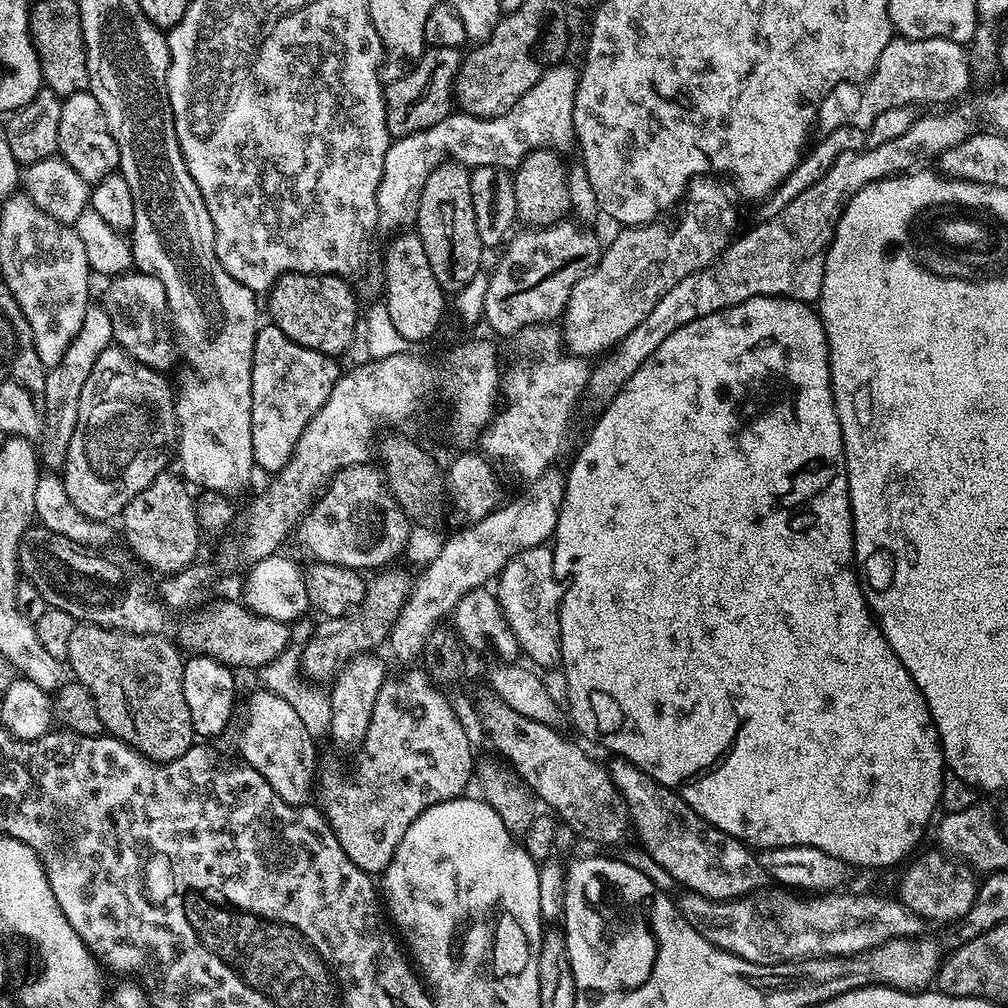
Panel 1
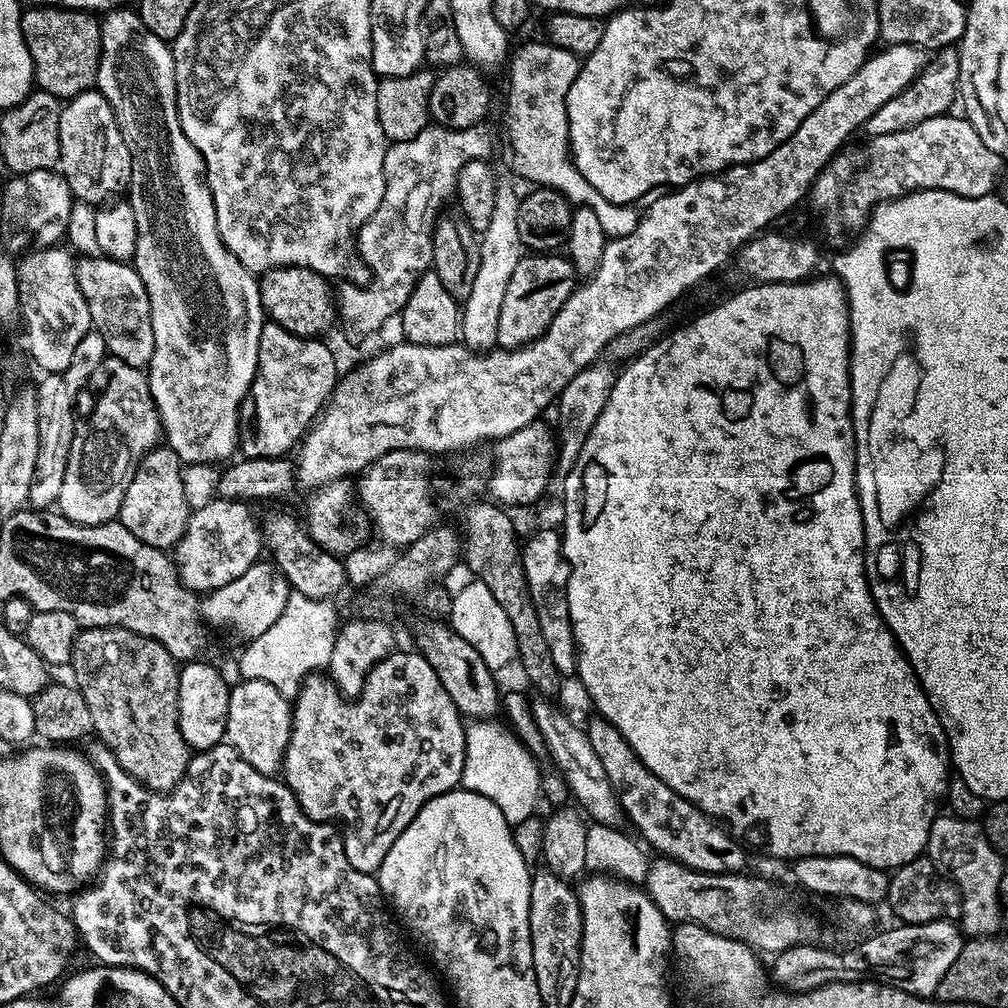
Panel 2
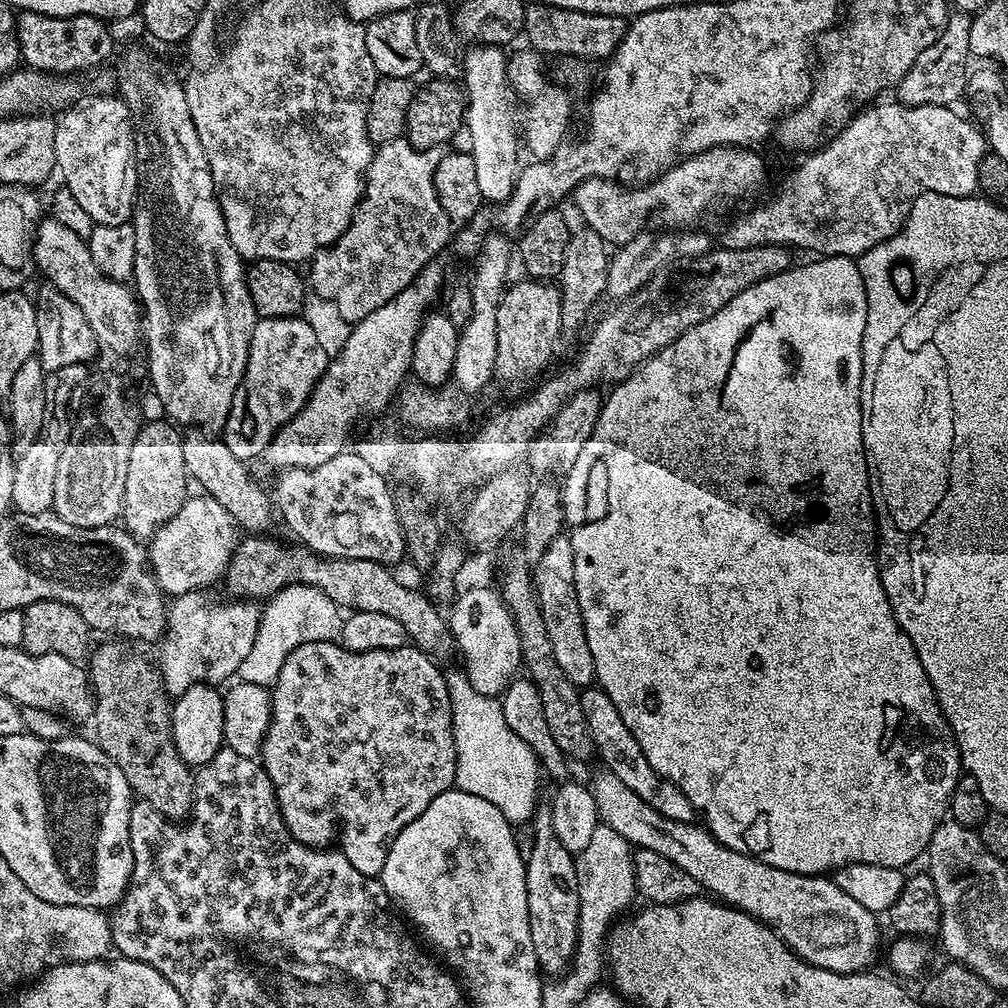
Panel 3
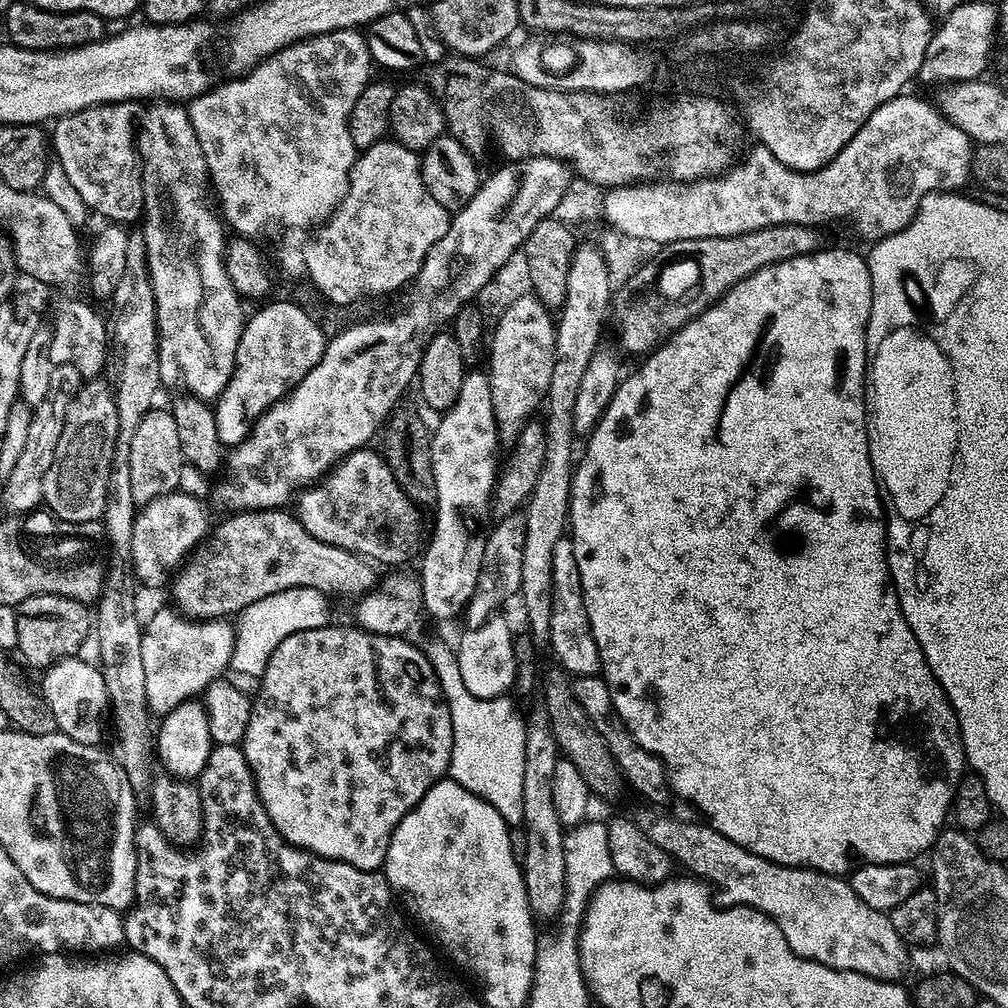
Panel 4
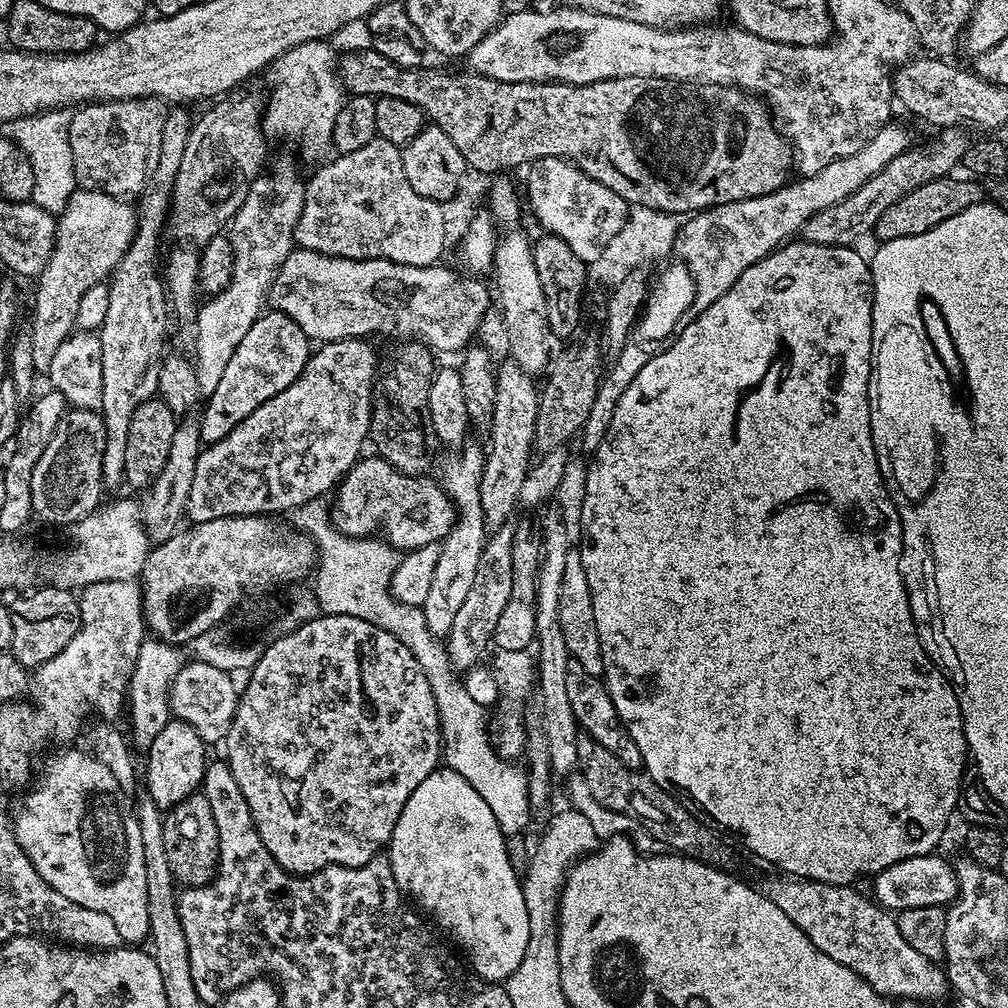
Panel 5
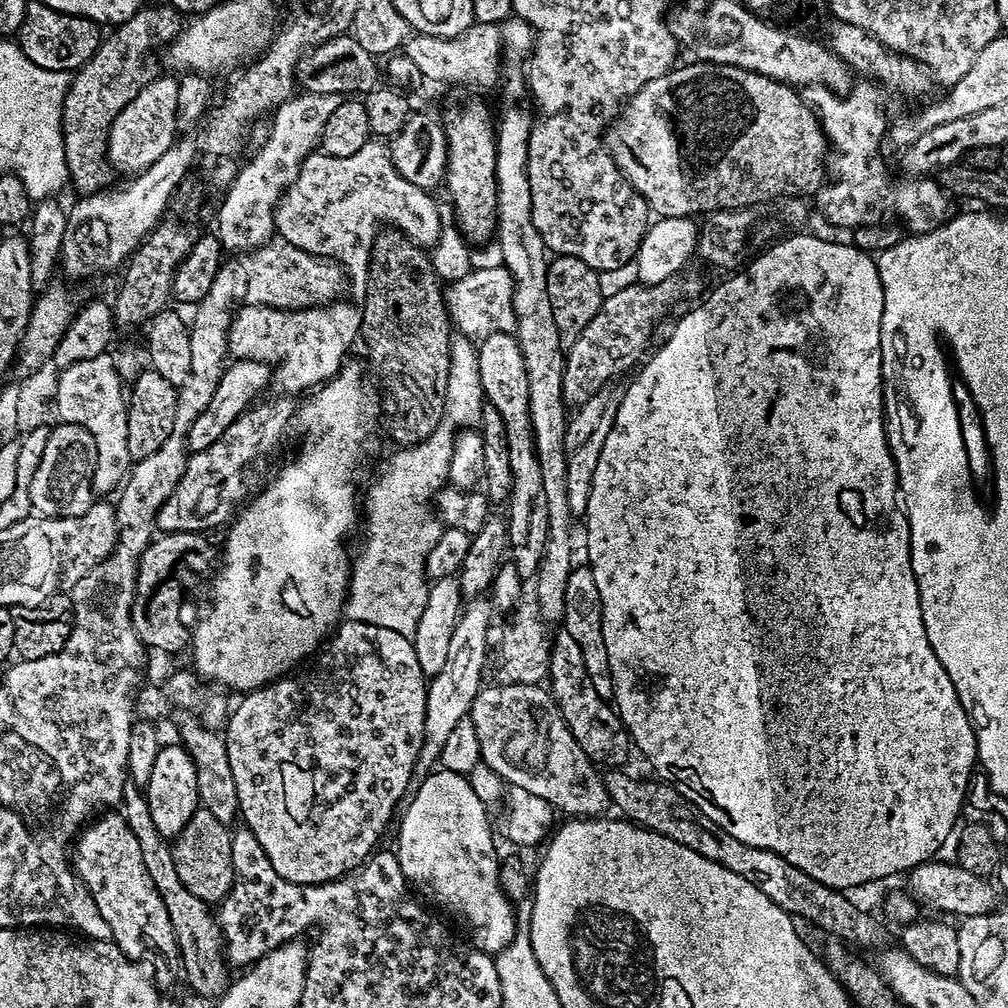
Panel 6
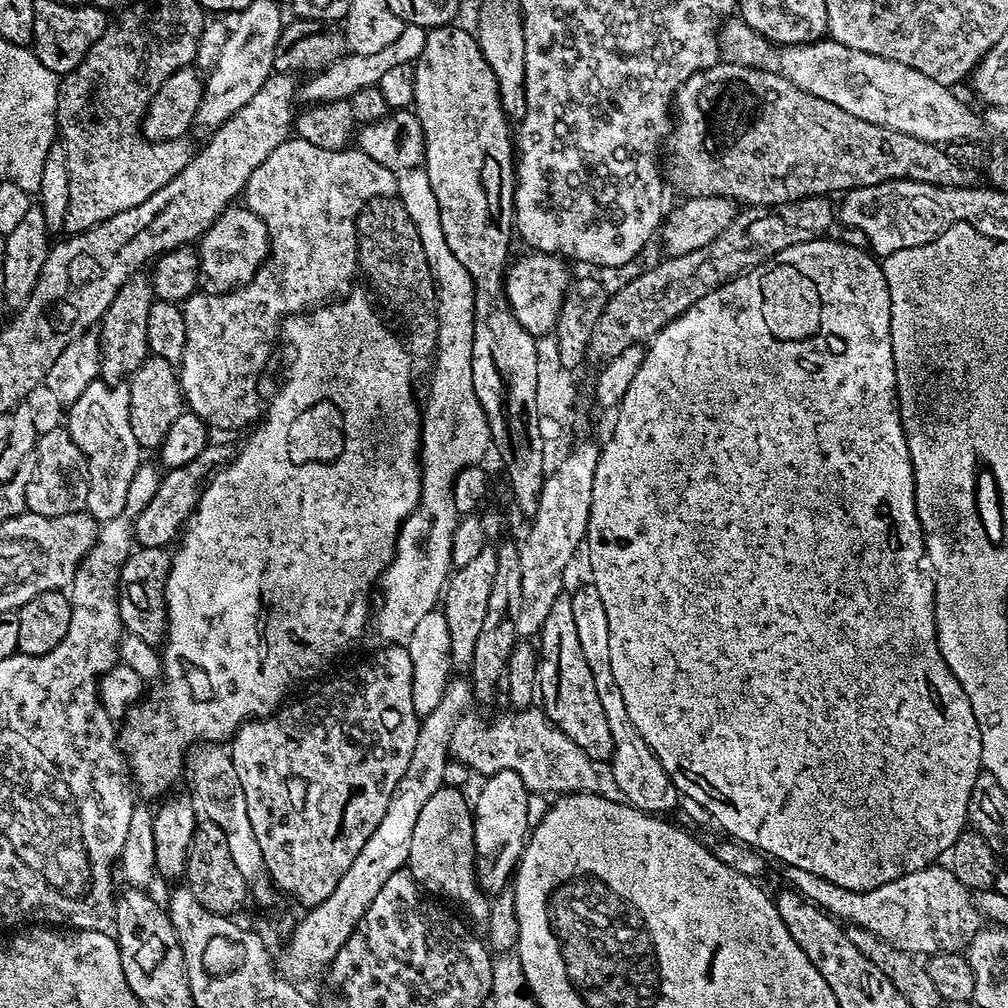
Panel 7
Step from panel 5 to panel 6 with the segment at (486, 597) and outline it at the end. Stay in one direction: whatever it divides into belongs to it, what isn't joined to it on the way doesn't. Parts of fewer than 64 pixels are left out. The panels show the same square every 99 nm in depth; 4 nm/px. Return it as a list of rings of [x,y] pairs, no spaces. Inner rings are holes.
[[[473,597],[460,613],[460,618],[455,624],[454,633],[450,636],[448,657],[445,665],[436,676],[431,677],[427,692],[426,719],[423,723],[423,744],[420,749],[418,758],[415,760],[415,770],[413,775],[417,779],[424,779],[428,776],[441,761],[444,756],[444,745],[453,731],[455,725],[462,719],[462,716],[471,713],[473,700],[480,692],[482,687],[482,674],[488,658],[488,632],[490,630],[490,620],[494,617],[494,609],[489,599],[485,597]]]

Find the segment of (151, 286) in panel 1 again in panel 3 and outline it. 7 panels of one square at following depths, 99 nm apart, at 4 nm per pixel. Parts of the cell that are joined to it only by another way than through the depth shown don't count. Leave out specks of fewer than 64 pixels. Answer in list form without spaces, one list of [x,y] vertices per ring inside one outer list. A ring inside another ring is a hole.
[[[55,218],[41,219],[38,225],[38,235],[32,241],[32,258],[37,269],[48,275],[47,280],[51,287],[56,288],[66,298],[70,298],[86,314],[86,322],[90,322],[90,330],[94,330],[96,343],[101,349],[109,348],[116,356],[124,356],[136,348],[136,343],[142,340],[142,309],[133,289],[125,281],[115,280],[104,276],[102,270],[94,262],[90,254],[85,237],[74,234],[74,230],[64,226],[60,220]]]

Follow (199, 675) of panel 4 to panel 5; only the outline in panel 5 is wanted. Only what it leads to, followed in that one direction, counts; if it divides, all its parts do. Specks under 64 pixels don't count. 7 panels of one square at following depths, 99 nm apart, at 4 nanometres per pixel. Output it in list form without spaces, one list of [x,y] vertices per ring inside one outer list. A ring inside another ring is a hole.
[[[152,636],[147,637],[139,648],[128,691],[128,711],[130,710],[132,724],[130,740],[135,749],[138,747],[140,751],[146,752],[153,744],[154,738],[158,738],[159,731],[172,719],[170,687],[185,663],[185,655],[177,645],[168,644]]]

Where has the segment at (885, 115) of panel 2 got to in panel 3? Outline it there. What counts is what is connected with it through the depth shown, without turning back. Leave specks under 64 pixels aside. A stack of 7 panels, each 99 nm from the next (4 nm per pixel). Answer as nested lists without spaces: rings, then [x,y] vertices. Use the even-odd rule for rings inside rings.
[[[964,14],[949,15],[942,34],[936,37],[936,41],[918,58],[914,58],[914,66],[900,79],[894,89],[895,99],[908,108],[918,106],[952,106],[956,99],[965,95],[970,83],[968,77],[968,64],[970,65],[970,53],[968,50],[968,39],[970,38],[971,19]]]

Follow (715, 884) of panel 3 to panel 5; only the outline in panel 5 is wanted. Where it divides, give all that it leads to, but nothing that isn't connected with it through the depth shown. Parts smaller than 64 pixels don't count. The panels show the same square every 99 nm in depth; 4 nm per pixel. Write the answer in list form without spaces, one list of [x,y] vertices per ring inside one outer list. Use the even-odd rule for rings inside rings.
[[[780,878],[762,888],[764,895],[834,962],[842,962],[854,974],[858,974],[878,994],[900,1000],[940,1000],[950,985],[939,963],[922,958],[902,934],[898,934],[896,917],[879,904],[868,900],[852,886],[823,884],[803,878]]]

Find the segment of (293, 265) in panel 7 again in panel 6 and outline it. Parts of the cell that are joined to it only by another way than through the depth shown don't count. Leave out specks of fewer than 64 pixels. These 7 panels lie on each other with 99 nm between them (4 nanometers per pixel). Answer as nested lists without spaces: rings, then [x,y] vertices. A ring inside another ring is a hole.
[[[369,142],[362,146],[362,150],[349,154],[347,158],[334,158],[317,150],[301,162],[299,174],[288,187],[288,191],[280,197],[276,206],[275,231],[282,238],[286,238],[286,242],[298,246],[298,250],[306,250],[311,256],[323,256],[339,264],[350,277],[351,283],[353,280],[360,286],[365,283],[368,275],[372,243],[382,225],[391,226],[395,231],[404,233],[418,245],[435,245],[440,236],[442,221],[435,202],[428,196],[431,195],[425,189],[406,182],[406,178],[398,174],[383,143]],[[245,303],[245,308],[235,309],[228,328],[228,355],[236,360],[262,360],[274,366],[270,388],[280,398],[293,397],[294,392],[303,388],[327,382],[344,367],[348,347],[355,340],[357,343],[360,336],[361,309],[344,303],[299,310]]]

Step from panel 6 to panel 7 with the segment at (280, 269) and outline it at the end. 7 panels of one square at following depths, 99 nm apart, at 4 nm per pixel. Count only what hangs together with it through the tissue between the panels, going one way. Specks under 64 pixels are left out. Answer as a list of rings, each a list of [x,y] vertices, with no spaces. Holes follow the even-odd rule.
[[[236,207],[225,208],[198,241],[201,275],[199,287],[211,296],[230,292],[233,288],[247,284],[270,255],[266,224],[248,207]]]

